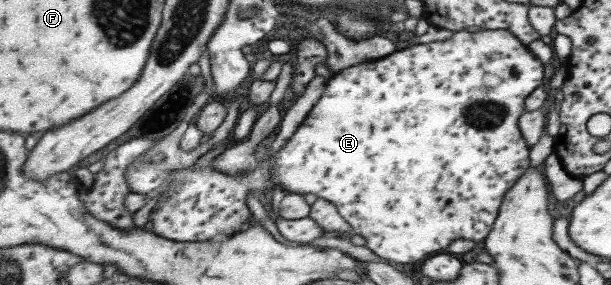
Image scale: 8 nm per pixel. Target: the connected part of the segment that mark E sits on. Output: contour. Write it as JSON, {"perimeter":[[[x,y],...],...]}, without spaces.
{"perimeter":[[[482,29],[478,32],[469,32],[469,30],[454,32],[451,38],[443,41],[434,41],[428,44],[417,43],[409,49],[397,50],[387,57],[348,67],[338,74],[332,75],[328,80],[327,88],[325,88],[325,93],[321,96],[319,103],[315,104],[307,119],[299,126],[285,147],[274,155],[274,160],[268,156],[267,160],[263,160],[255,171],[236,173],[236,175],[214,169],[214,165],[210,164],[201,170],[193,169],[193,165],[184,167],[184,169],[176,169],[172,173],[170,181],[166,183],[169,189],[161,194],[162,196],[158,199],[155,210],[151,214],[153,231],[161,237],[179,242],[209,241],[233,236],[237,232],[250,228],[247,226],[251,221],[251,209],[247,206],[249,191],[254,191],[258,195],[263,193],[267,187],[273,189],[278,184],[291,194],[313,193],[319,198],[325,198],[334,203],[340,214],[350,223],[352,234],[361,235],[366,240],[365,246],[367,248],[378,257],[390,262],[415,264],[415,261],[426,260],[438,252],[446,251],[455,239],[471,239],[474,242],[485,241],[498,220],[506,193],[518,183],[522,175],[531,166],[531,147],[521,130],[520,119],[526,112],[527,97],[535,92],[535,89],[541,87],[543,81],[545,81],[545,65],[530,50],[528,45],[523,44],[509,30]]]}

